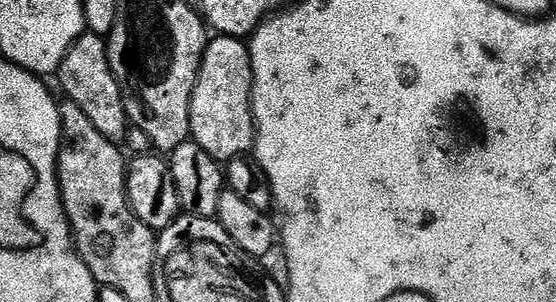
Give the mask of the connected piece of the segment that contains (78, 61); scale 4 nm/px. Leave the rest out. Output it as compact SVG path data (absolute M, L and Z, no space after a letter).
M84 31L82 36L75 40L75 45L65 54L57 73L57 81L63 87L63 92L70 103L81 106L85 110L85 118L101 130L105 138L113 143L122 145L127 139L129 121L123 95L119 89L117 78L111 69L111 63L107 57L107 40L102 36Z

